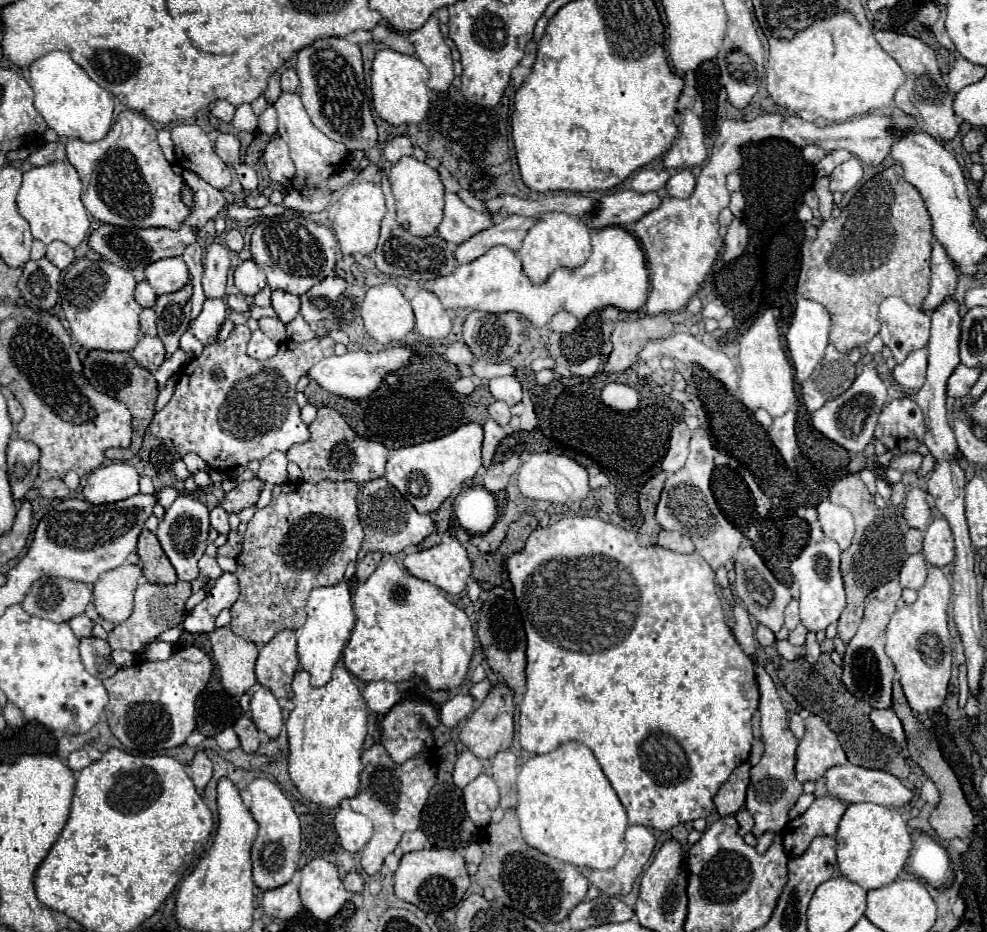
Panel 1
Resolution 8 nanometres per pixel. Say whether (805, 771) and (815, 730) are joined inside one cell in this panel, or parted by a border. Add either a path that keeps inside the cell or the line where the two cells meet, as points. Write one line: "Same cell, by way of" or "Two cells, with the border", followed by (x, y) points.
Same cell, by way of (810, 750)

